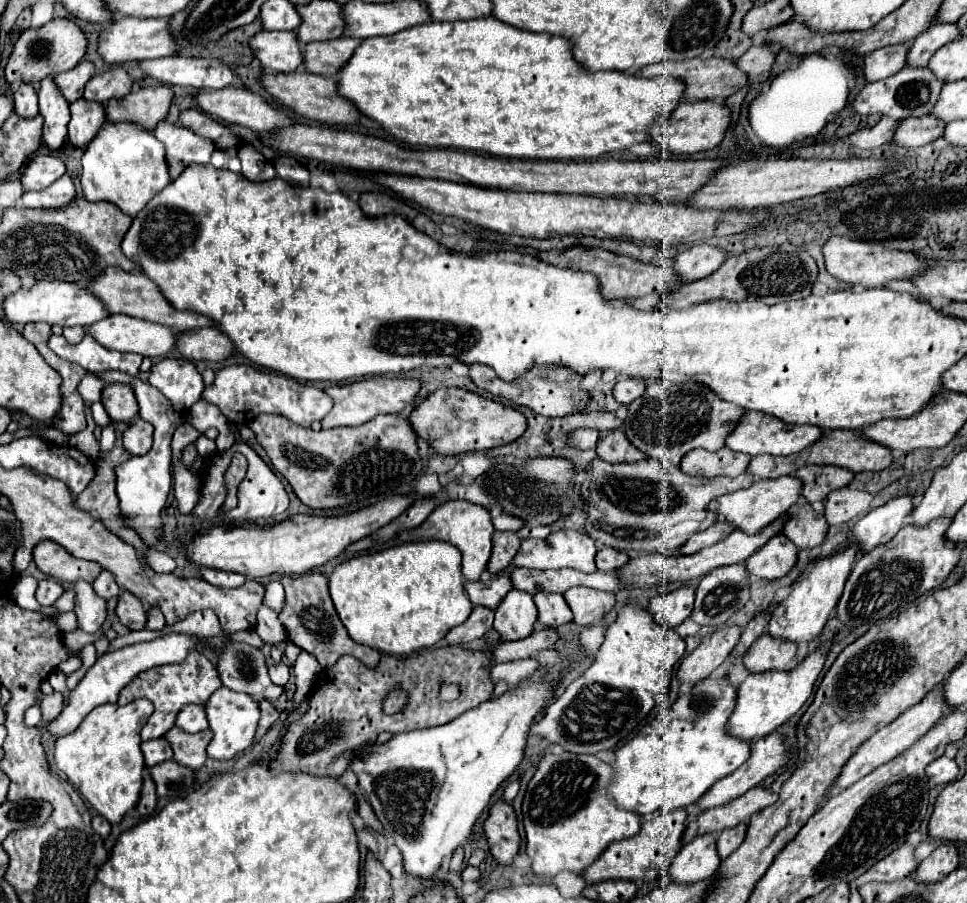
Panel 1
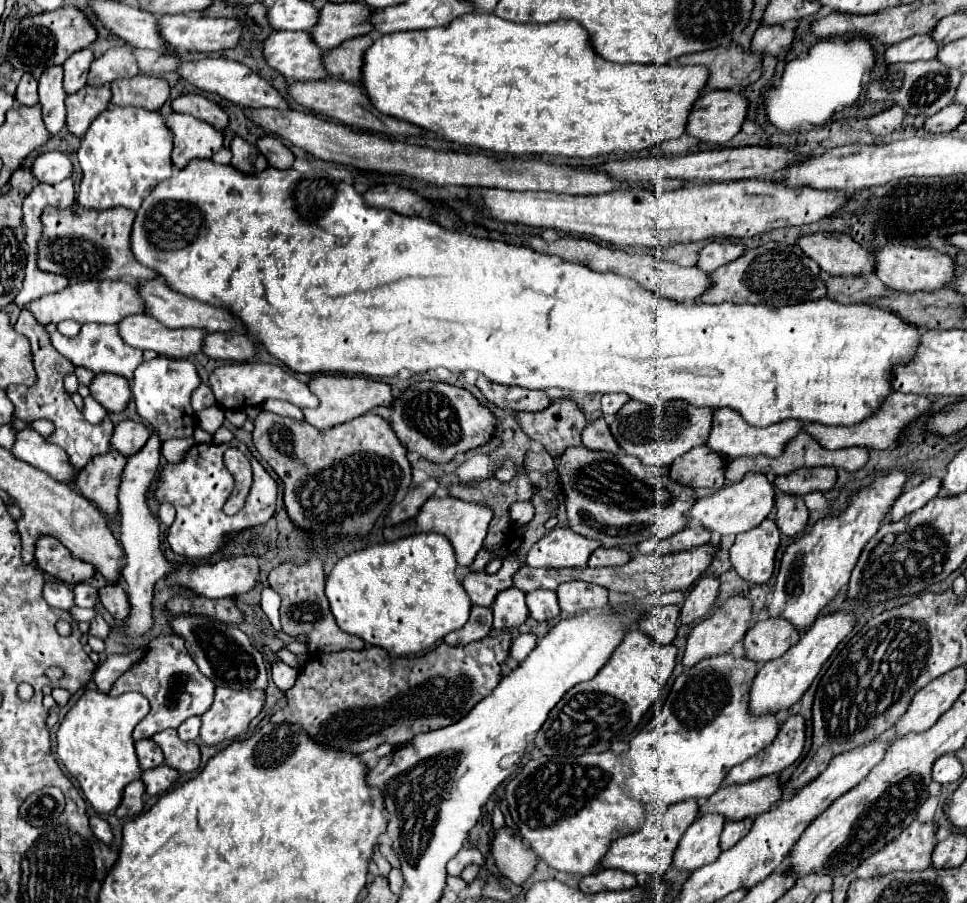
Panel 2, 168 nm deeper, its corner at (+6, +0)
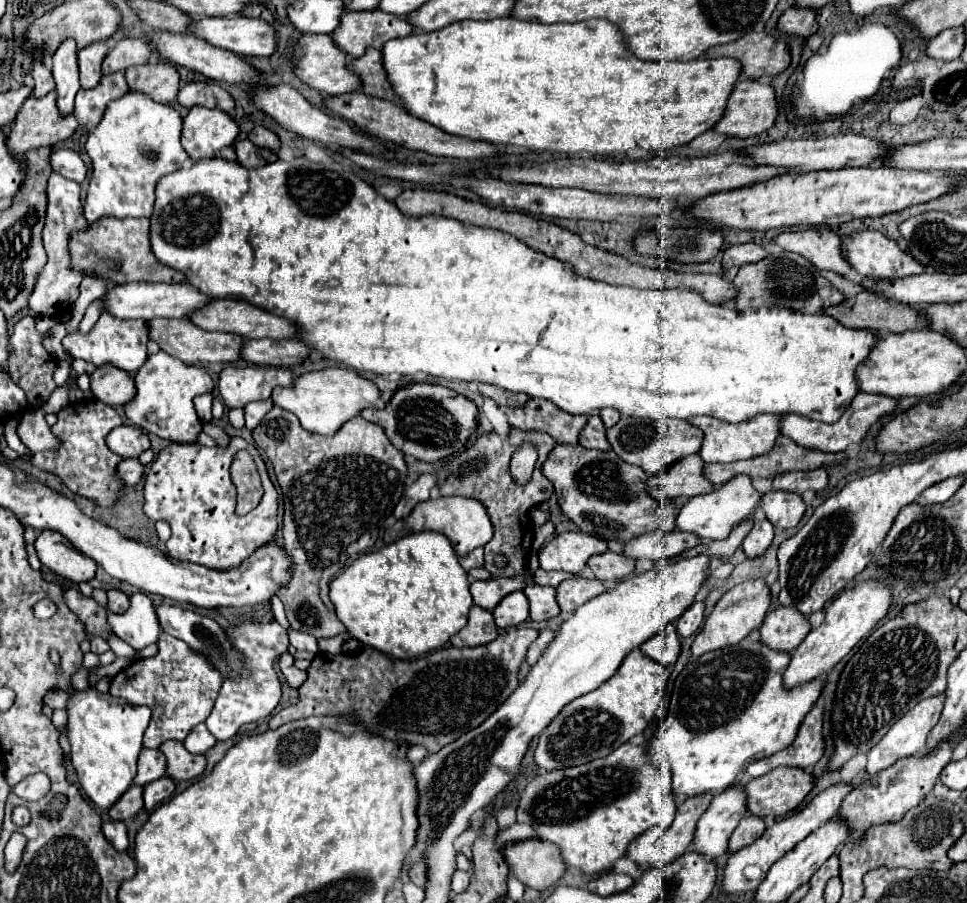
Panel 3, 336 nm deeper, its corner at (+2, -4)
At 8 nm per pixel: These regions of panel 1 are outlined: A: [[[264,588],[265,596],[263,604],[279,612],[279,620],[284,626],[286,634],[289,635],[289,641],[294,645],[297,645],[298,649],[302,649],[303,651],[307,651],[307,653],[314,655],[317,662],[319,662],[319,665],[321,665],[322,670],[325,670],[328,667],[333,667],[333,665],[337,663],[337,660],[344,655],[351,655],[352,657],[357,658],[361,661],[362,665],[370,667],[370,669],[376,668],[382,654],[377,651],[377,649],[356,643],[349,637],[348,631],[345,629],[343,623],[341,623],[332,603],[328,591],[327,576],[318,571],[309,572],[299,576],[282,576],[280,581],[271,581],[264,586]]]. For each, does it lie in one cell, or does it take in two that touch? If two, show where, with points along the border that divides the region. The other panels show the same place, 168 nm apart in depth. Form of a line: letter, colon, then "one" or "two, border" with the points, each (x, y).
A: two, border (280, 581), (284, 592), (284, 601), (280, 612)

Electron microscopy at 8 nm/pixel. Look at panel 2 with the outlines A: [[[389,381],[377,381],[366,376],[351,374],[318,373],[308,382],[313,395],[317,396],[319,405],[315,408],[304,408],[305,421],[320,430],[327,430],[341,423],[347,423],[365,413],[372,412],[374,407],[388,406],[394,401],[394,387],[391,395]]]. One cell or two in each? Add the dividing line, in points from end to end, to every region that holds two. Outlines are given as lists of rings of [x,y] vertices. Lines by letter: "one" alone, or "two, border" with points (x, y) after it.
A: one

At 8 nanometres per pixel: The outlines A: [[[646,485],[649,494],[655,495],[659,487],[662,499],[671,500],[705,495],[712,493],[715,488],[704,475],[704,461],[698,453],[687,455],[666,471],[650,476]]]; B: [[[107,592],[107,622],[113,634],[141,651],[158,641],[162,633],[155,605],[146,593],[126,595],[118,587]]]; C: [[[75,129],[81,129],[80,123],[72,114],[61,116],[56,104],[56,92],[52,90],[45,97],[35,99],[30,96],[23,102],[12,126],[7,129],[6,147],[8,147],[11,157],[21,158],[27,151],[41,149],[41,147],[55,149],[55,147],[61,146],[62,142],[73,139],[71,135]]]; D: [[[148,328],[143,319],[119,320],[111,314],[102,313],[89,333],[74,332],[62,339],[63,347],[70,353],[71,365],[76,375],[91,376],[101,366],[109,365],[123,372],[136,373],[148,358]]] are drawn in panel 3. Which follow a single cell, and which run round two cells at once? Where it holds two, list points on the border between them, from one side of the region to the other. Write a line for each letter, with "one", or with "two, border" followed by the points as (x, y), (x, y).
A: one
B: two, border (130, 597), (129, 607), (122, 613), (108, 612)
C: one
D: two, border (71, 359), (83, 358), (97, 368)

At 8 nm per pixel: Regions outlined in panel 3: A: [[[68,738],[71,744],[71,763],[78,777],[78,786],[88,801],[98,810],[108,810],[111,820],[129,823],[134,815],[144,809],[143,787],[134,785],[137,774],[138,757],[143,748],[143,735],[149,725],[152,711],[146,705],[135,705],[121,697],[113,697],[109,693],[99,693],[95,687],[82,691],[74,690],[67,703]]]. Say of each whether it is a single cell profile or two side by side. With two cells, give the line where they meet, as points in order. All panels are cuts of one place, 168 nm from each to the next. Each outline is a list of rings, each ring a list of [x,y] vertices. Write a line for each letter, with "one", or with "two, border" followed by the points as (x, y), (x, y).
A: two, border (132, 783), (119, 797), (108, 810)

